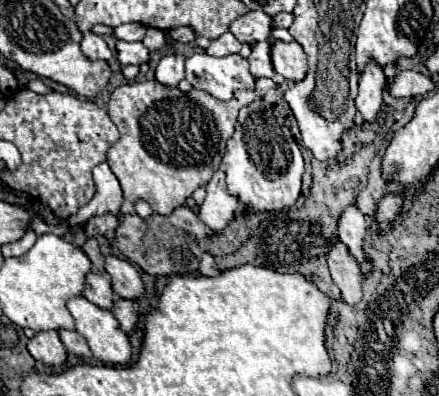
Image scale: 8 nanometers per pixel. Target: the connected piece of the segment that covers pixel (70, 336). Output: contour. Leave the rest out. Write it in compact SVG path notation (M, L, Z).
M58 331L58 335L60 335L60 339L70 355L76 355L82 359L92 357L92 351L90 351L86 339L82 339L82 335L78 335L78 331Z

